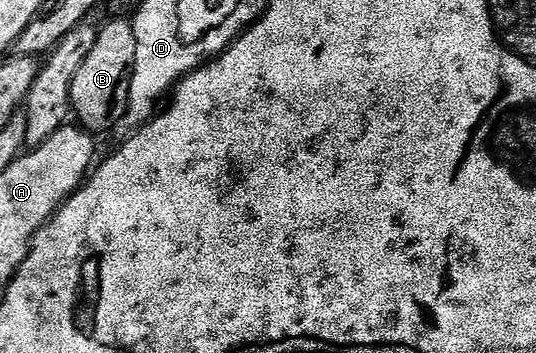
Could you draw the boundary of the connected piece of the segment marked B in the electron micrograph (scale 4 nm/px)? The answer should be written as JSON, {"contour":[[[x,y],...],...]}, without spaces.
{"contour":[[[118,16],[115,22],[110,22],[105,27],[99,29],[96,36],[96,44],[92,44],[92,52],[84,56],[84,64],[80,64],[80,69],[76,71],[76,76],[72,80],[70,89],[70,109],[77,125],[87,132],[94,130],[106,130],[110,125],[117,123],[121,119],[126,108],[126,97],[130,87],[130,73],[134,70],[134,57],[136,56],[136,32],[125,17]]]}

